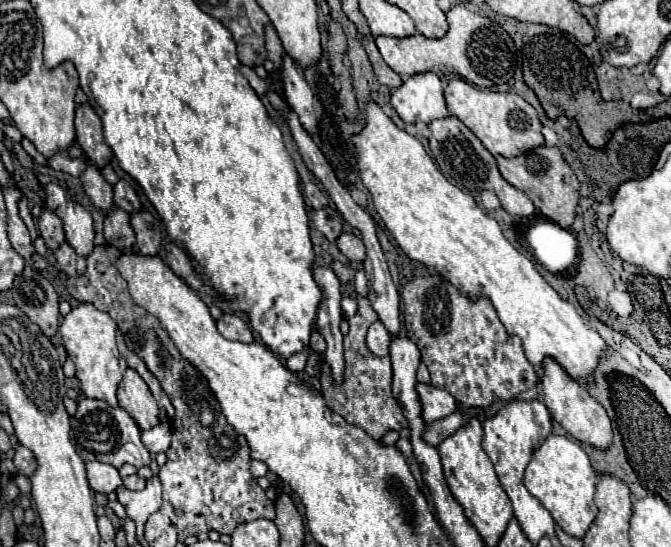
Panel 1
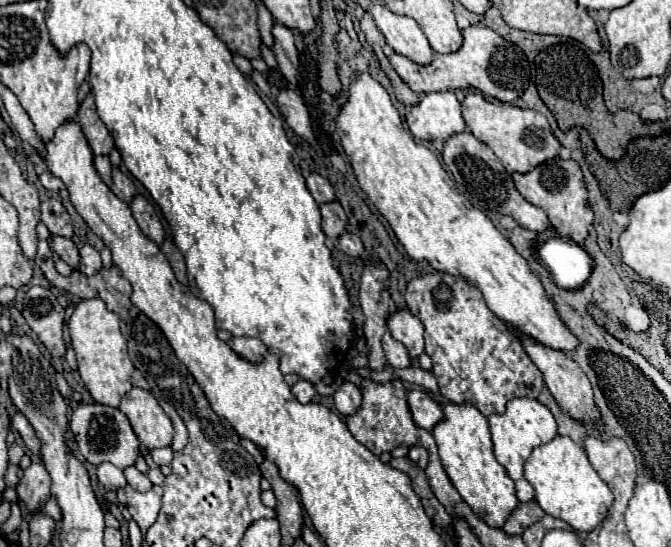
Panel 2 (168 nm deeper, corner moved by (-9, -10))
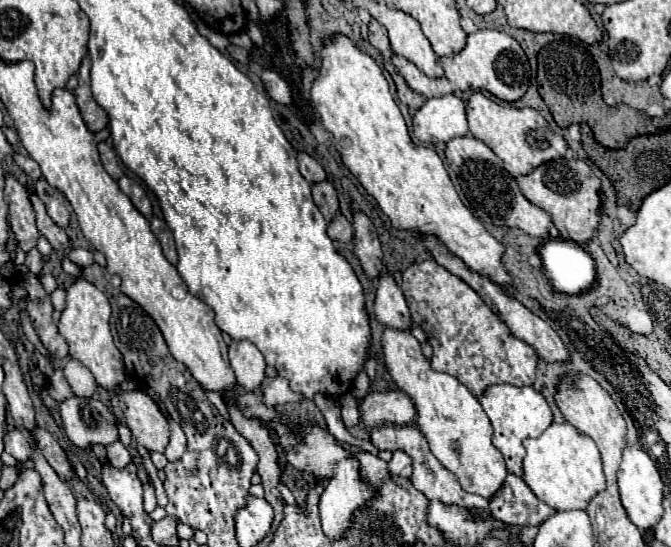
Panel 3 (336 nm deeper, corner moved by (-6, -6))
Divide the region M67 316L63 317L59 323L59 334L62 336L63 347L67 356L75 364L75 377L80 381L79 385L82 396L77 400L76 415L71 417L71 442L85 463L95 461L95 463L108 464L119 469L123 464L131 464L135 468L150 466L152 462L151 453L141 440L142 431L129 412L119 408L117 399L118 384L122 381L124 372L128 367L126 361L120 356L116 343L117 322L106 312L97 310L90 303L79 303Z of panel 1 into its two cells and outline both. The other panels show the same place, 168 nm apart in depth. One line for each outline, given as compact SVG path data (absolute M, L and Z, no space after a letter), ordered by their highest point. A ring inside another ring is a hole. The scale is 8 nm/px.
M79 303L71 310L60 320L59 334L62 336L67 356L75 364L75 377L80 381L82 396L102 400L109 407L119 407L118 384L129 367L117 348L117 322L90 303Z
M81 396L77 400L76 415L71 417L71 442L85 463L108 464L119 469L123 464L131 464L135 468L150 466L151 453L141 440L142 431L129 412L119 407L109 407L102 400Z

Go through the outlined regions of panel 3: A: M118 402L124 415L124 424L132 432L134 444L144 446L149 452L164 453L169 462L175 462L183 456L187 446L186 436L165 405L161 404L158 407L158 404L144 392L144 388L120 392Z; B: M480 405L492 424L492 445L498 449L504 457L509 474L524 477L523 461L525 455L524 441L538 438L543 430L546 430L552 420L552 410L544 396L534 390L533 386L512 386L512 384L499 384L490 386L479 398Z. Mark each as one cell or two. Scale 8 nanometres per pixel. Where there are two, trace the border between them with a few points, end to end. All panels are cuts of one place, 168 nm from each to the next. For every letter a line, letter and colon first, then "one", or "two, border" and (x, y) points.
A: two, border (159, 406), (170, 432), (164, 452)
B: one

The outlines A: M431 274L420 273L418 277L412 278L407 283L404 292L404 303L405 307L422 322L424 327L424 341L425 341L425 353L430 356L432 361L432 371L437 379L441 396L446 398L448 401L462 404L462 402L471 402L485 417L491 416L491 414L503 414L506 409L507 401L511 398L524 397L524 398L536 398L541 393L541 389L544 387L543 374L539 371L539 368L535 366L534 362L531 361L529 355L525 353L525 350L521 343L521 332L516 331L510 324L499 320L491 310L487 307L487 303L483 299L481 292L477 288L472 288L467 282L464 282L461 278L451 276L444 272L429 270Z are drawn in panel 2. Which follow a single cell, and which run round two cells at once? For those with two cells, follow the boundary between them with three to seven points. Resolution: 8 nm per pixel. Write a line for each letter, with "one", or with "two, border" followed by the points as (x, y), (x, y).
A: one

